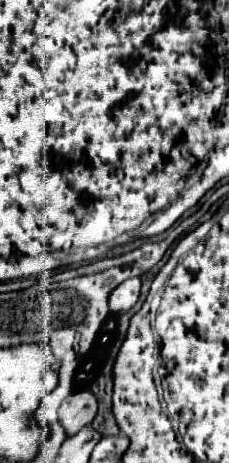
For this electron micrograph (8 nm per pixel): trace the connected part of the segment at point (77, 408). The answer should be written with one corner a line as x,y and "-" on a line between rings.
79,391
69,395
59,405
59,421
65,429
67,439
73,437
77,431
87,427
97,413
97,399
91,391

